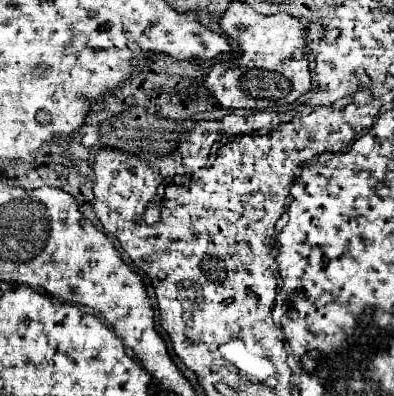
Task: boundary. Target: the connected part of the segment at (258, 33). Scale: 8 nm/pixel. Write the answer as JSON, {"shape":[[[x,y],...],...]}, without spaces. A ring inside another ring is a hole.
{"shape":[[[231,2],[221,18],[221,28],[239,44],[235,60],[215,64],[203,80],[221,106],[243,110],[265,110],[269,106],[289,106],[311,90],[311,74],[307,60],[307,38],[303,24],[285,14],[263,16],[245,2]]]}

